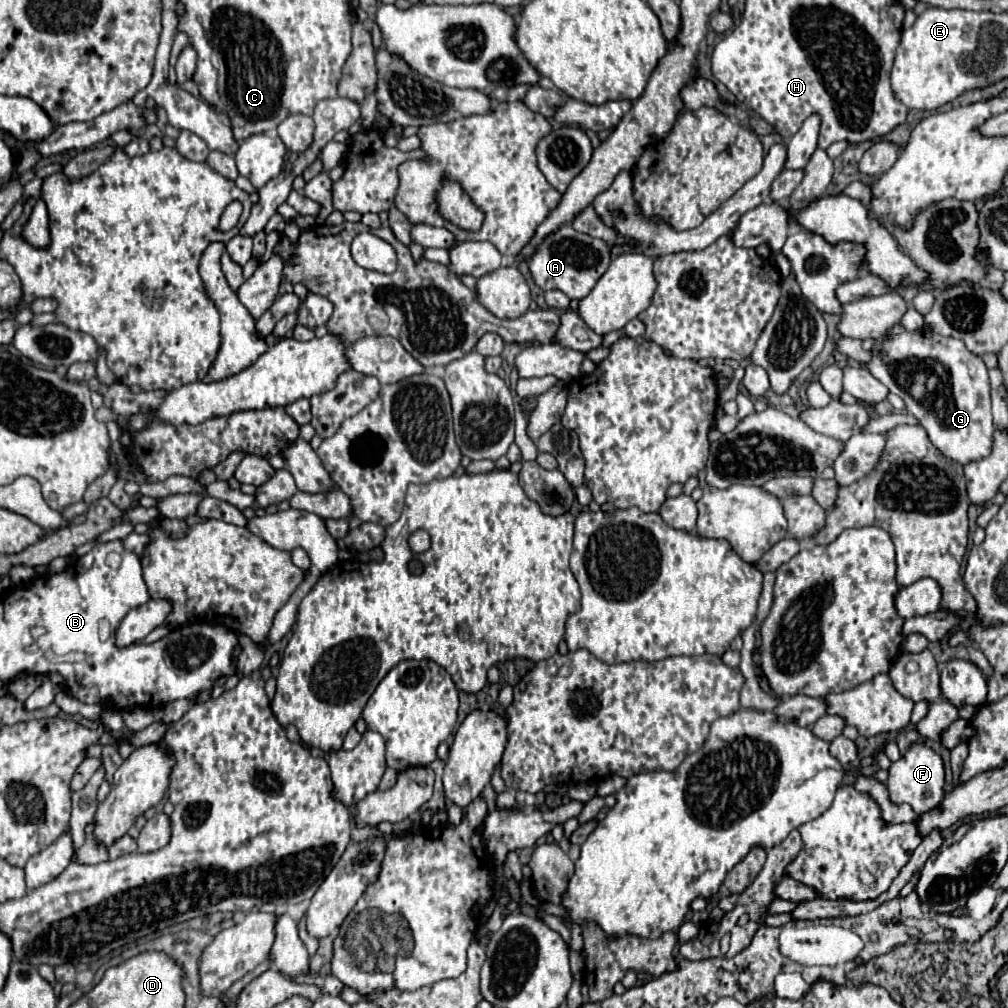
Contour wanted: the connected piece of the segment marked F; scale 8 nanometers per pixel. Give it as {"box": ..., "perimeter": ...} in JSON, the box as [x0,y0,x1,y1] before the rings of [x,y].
{"box":[888,744,944,812],"perimeter":[[[914,744],[898,762],[894,762],[888,770],[888,792],[892,804],[910,804],[914,812],[928,812],[940,804],[944,794],[944,764],[942,758],[924,744]]]}

